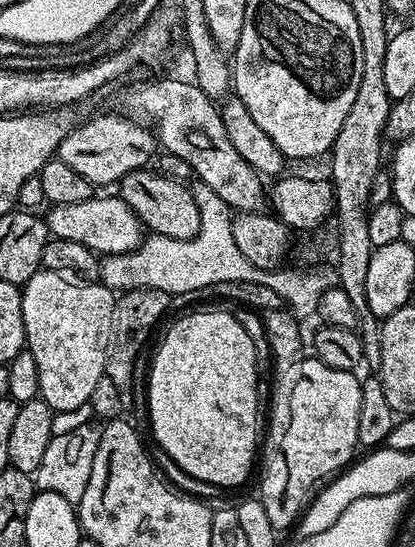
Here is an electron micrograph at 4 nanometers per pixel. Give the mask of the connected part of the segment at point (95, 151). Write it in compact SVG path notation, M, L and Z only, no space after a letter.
M121 113L98 115L86 124L75 126L74 130L60 141L56 157L64 161L75 173L80 173L95 188L106 189L109 183L121 184L122 179L133 171L143 170L156 151L156 135L149 126L127 119Z

